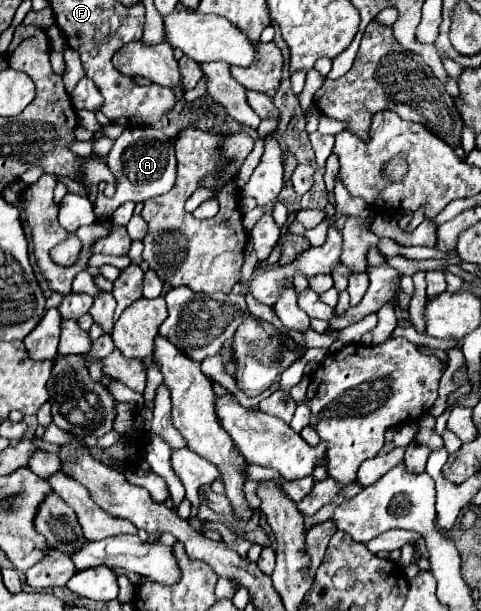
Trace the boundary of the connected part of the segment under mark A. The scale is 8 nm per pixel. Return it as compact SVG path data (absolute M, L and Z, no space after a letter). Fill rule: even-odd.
M154 126L126 128L118 136L118 140L114 142L114 146L108 154L108 168L112 170L114 176L116 176L116 168L122 168L122 170L118 172L114 198L106 198L106 196L96 198L94 214L98 216L98 219L110 219L112 212L124 202L144 202L154 196L160 196L172 188L172 184L176 182L174 142L172 142L172 138L164 136L164 132Z

